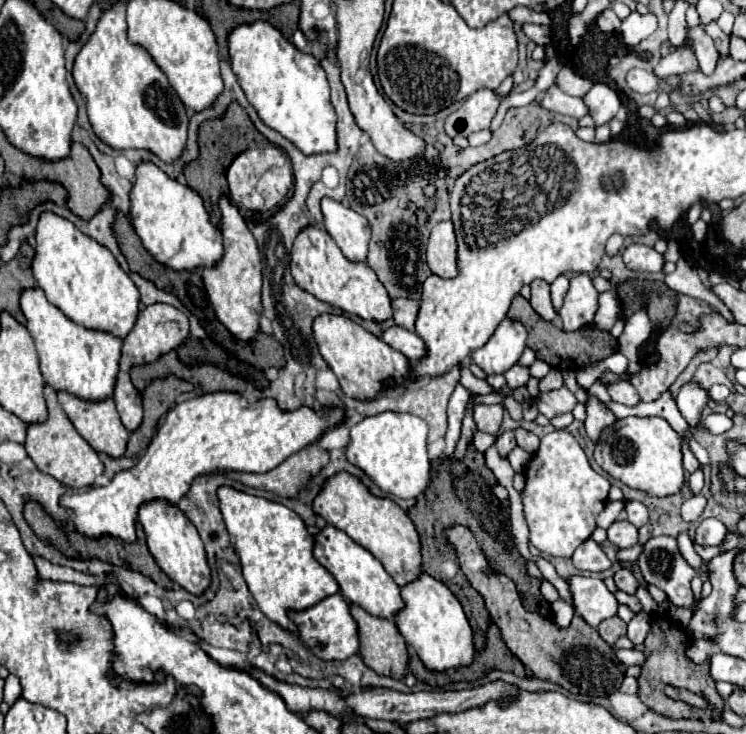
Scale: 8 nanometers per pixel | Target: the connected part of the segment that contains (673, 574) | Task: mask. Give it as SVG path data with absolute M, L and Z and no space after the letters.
M674 536L650 538L638 558L638 566L644 580L664 590L672 604L694 606L690 590L694 568L682 558Z

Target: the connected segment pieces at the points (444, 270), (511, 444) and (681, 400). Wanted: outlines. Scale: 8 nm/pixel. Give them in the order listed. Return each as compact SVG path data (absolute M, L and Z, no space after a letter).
M440 222L434 226L428 240L428 266L436 276L458 276L458 244L452 222Z
M504 432L496 438L496 448L498 448L498 454L502 458L506 458L514 448L516 448L516 440L514 440L514 432Z
M690 380L682 384L680 392L676 394L676 406L690 426L696 426L700 422L706 404L708 404L708 392L698 382Z

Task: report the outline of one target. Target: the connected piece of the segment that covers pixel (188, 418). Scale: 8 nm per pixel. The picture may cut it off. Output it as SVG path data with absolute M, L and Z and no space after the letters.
M214 392L202 394L176 404L160 430L154 434L144 458L132 470L118 472L108 486L70 490L60 498L60 506L74 512L74 530L86 538L112 536L122 542L136 542L138 508L152 500L178 504L190 490L196 476L212 472L252 472L264 474L284 462L290 454L302 450L320 438L320 434L344 420L340 408L324 414L312 408L282 412L274 400L258 400L248 404L242 394Z

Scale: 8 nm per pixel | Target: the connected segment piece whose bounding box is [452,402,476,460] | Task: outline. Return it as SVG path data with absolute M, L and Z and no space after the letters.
M470 402L468 414L466 414L466 418L464 418L464 422L462 422L462 436L460 436L458 444L456 444L456 452L454 452L454 456L452 456L454 460L462 460L462 454L466 454L466 448L468 448L468 444L470 444L474 432L476 432L476 424L474 424L474 420L472 420L472 404L474 404L474 402Z

